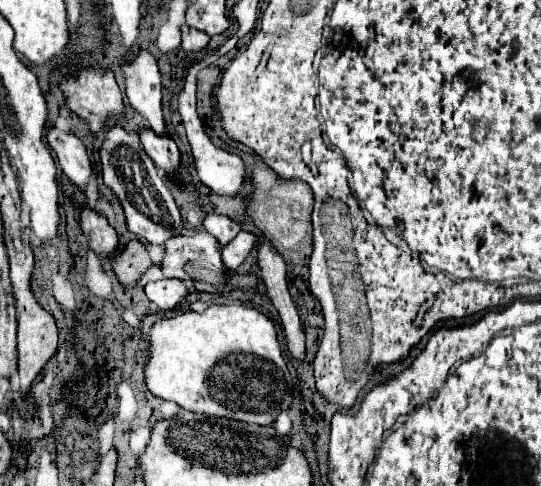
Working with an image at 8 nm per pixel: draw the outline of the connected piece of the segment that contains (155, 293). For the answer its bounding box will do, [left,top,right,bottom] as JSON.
[145,278,189,310]

